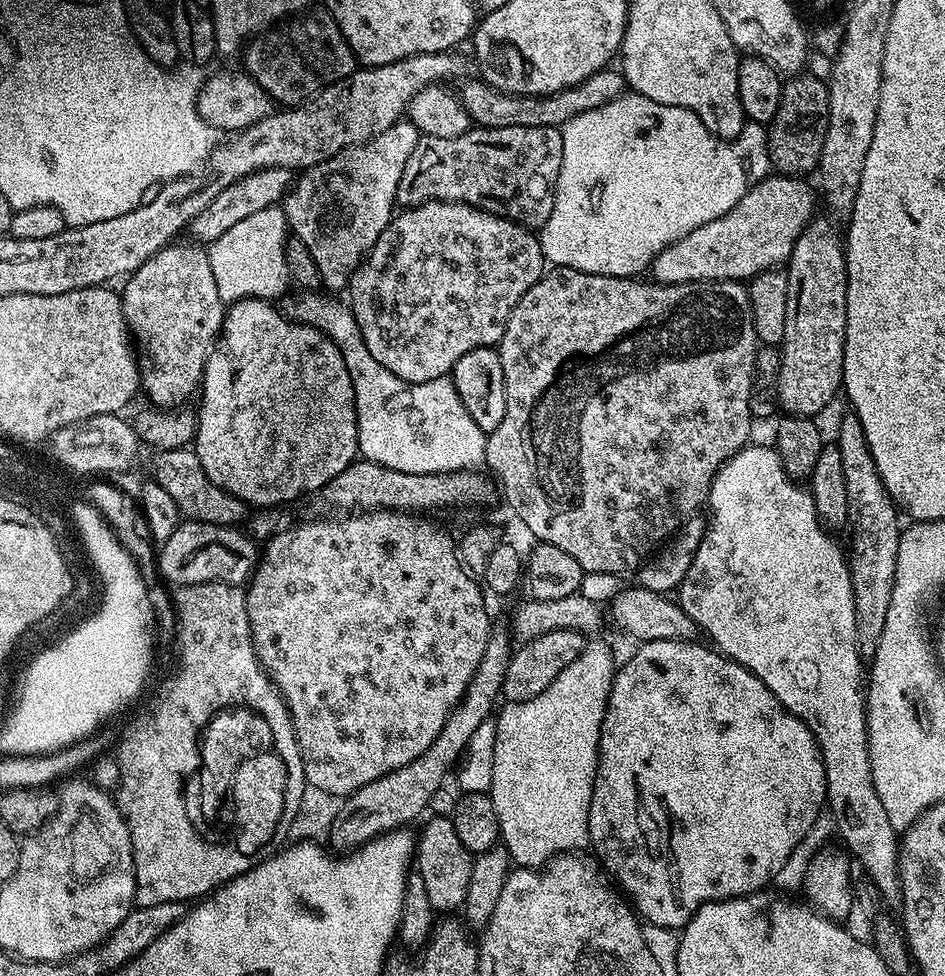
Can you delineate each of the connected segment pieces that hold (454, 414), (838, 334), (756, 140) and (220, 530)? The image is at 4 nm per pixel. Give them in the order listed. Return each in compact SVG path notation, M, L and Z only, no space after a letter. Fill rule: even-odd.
M283 207L266 209L264 216L254 214L248 218L248 224L240 222L240 228L230 226L222 238L207 245L210 258L210 270L214 270L214 282L218 282L218 294L226 302L238 300L278 301L278 307L287 320L296 324L305 324L324 333L328 339L338 346L342 358L346 362L346 370L352 379L352 388L356 391L356 417L360 426L359 455L365 460L373 460L376 464L386 466L390 470L402 470L406 474L438 474L439 472L467 472L476 470L484 464L484 451L488 445L485 432L474 422L456 385L451 379L431 380L421 384L411 384L398 378L386 366L382 366L370 354L366 342L362 338L362 330L347 303L339 304L331 300L320 290L293 290L289 296L279 300L279 296L290 287L285 243L290 236L290 225Z
M814 218L802 230L786 261L786 334L780 349L780 373L774 396L790 416L815 417L841 391L844 378L846 286L845 245L831 219Z
M635 94L619 96L617 100L606 106L598 106L594 110L586 110L582 114L570 118L568 123L563 125L562 131L564 134L564 157L562 158L560 177L556 183L554 210L544 227L539 229L538 235L542 254L549 265L582 270L586 274L636 278L647 273L652 267L652 259L658 253L669 248L674 242L686 238L686 234L698 230L698 226L706 226L706 222L714 222L714 218L722 218L722 214L730 211L752 189L753 184L764 179L770 172L765 125L748 122L745 123L744 129L736 139L720 140L690 110L678 106L666 106L662 102L654 102L650 98Z
M185 519L158 548L159 573L169 585L230 584L244 586L258 568L258 544L247 531Z

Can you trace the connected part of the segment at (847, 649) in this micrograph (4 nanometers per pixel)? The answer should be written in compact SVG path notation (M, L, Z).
M749 443L735 452L718 470L708 492L706 501L706 527L704 537L690 562L690 570L686 570L684 580L678 589L680 609L695 622L697 629L709 636L717 652L727 656L729 660L738 662L746 670L750 670L778 698L780 705L790 714L804 723L811 730L820 747L820 756L824 759L828 794L827 807L832 807L836 815L836 828L844 839L843 847L850 853L851 859L864 867L864 876L878 888L878 894L885 905L899 905L900 901L900 844L898 829L890 826L890 818L886 814L886 806L882 806L882 798L878 798L878 790L874 790L874 778L870 770L870 754L868 753L868 710L866 707L866 664L860 655L860 645L856 643L856 611L854 610L854 586L850 582L848 557L845 549L832 540L833 533L820 523L814 498L811 491L803 483L797 482L786 474L780 461L780 453L775 447L764 444Z

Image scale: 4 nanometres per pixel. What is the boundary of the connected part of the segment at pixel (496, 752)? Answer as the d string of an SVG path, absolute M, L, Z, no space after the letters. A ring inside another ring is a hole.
M585 643L582 654L578 654L538 698L517 704L508 702L503 705L504 709L499 709L495 717L497 737L494 738L490 795L498 814L503 847L507 848L509 861L516 868L539 870L562 852L589 847L588 815L592 787L596 784L596 766L600 763L600 731L617 667L618 660L606 645Z

